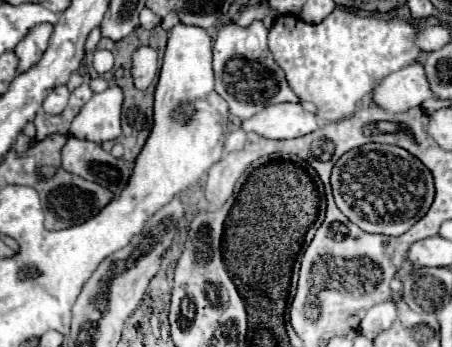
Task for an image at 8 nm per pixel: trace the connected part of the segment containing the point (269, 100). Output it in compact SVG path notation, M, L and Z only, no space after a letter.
M253 21L249 27L239 27L235 23L225 25L213 41L213 69L217 93L227 101L231 115L239 119L249 119L267 105L297 101L293 91L287 87L281 67L273 61L267 47L267 29L261 21Z

